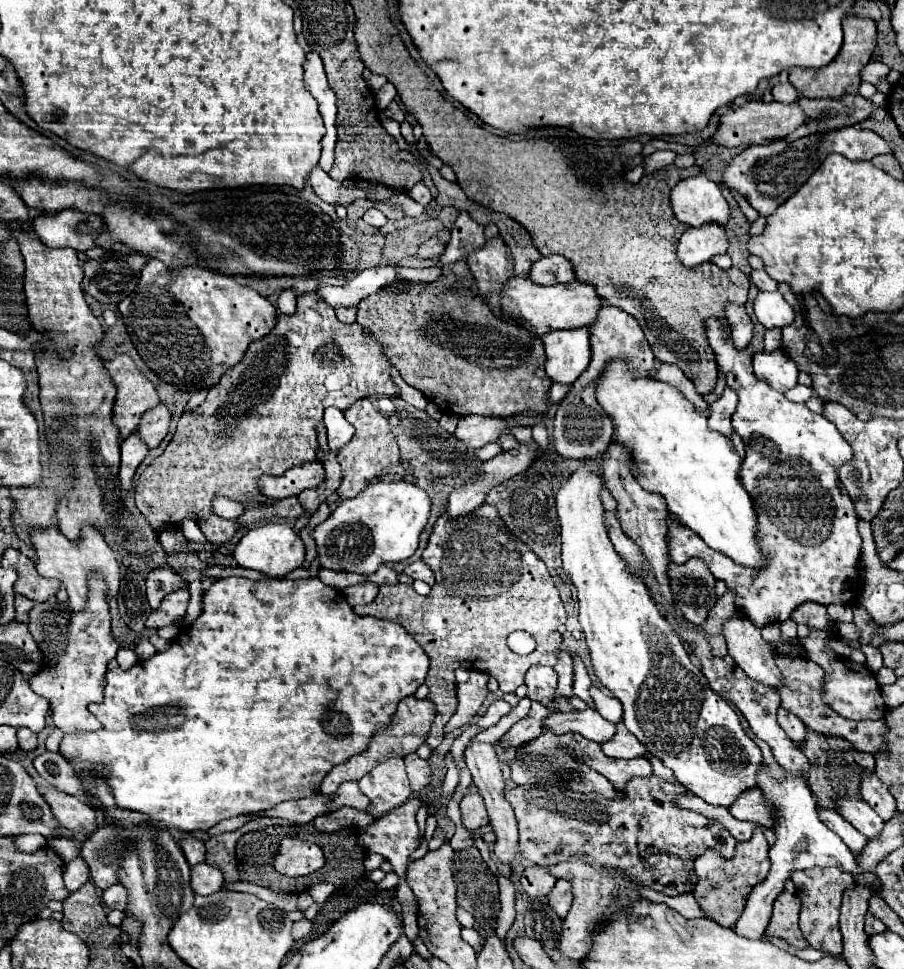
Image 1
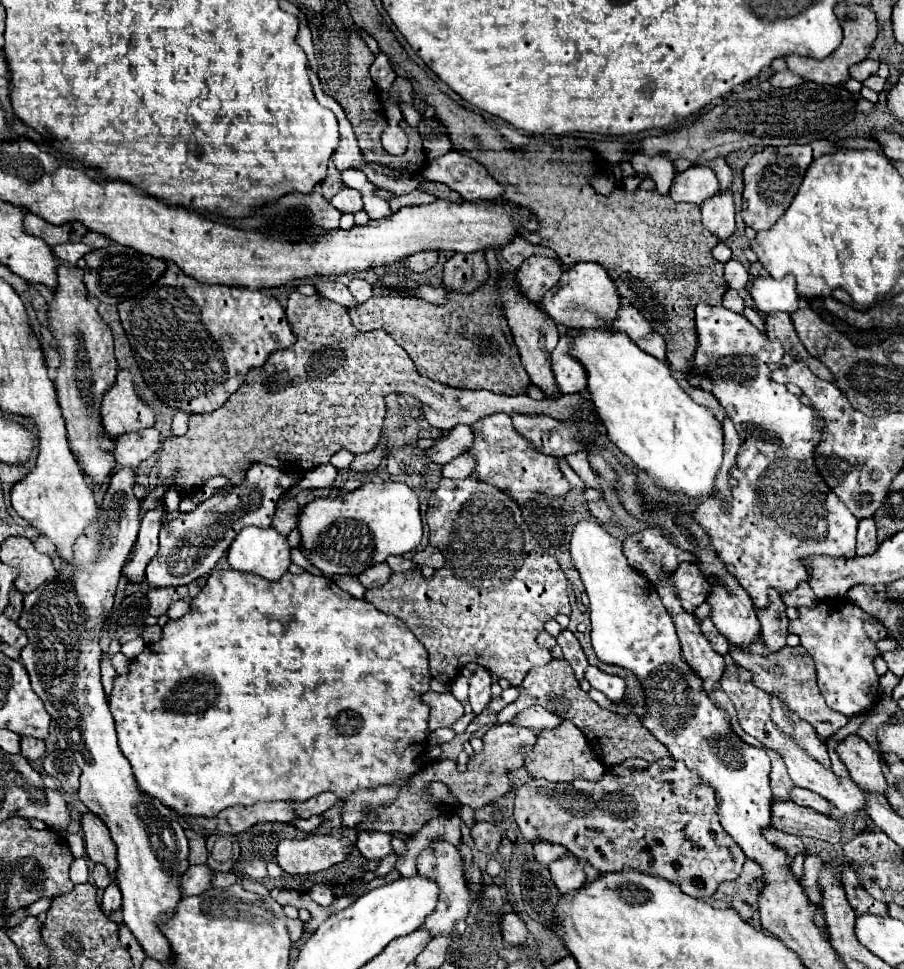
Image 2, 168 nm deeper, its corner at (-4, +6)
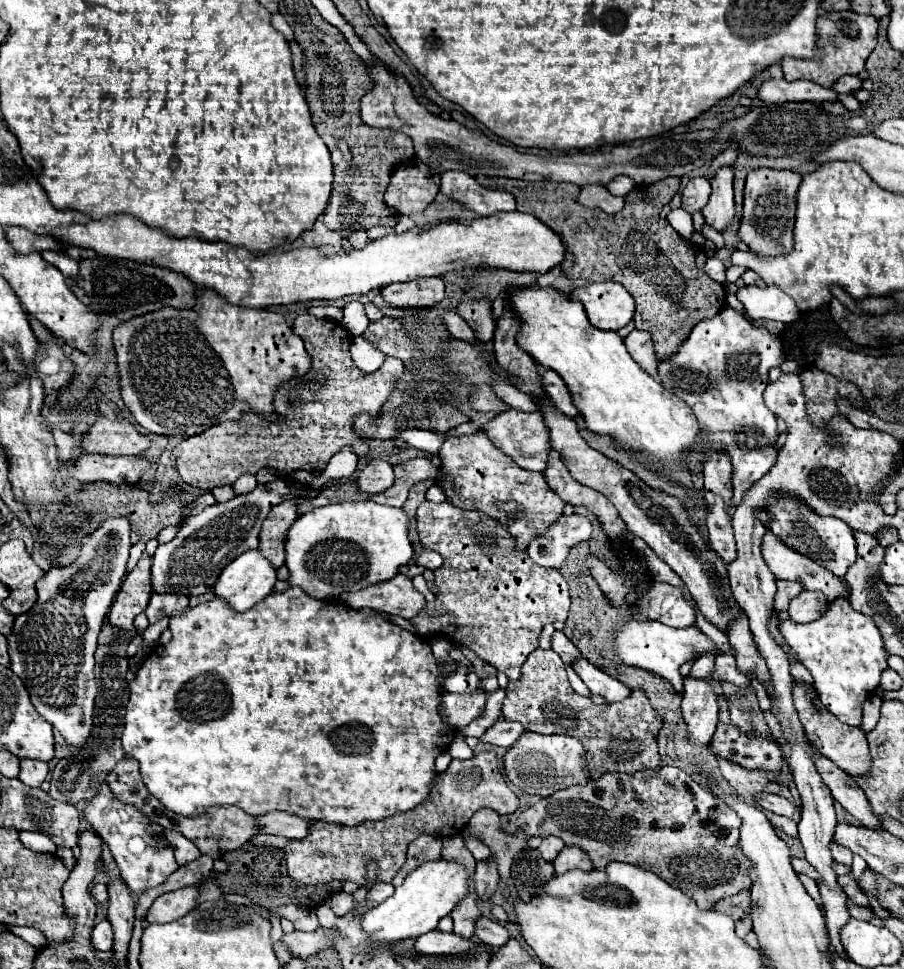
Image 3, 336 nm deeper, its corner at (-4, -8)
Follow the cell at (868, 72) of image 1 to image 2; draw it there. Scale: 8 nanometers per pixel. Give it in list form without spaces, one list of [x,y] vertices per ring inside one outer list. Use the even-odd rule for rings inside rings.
[[[863,60],[863,62],[859,62],[859,64],[853,64],[851,66],[851,78],[855,78],[855,80],[859,80],[859,82],[863,82],[863,80],[867,80],[869,76],[873,76],[873,74],[877,74],[877,66],[879,66],[879,62],[877,60]]]

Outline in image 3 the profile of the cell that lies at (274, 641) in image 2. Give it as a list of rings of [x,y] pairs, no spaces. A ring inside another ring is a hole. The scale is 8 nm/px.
[[[297,586],[285,592],[269,594],[263,602],[255,604],[247,612],[237,612],[223,598],[215,596],[173,616],[169,630],[173,634],[171,642],[165,646],[155,646],[147,654],[129,686],[131,696],[125,708],[127,712],[121,736],[125,756],[139,762],[143,784],[167,810],[185,818],[195,818],[207,814],[213,806],[237,806],[251,816],[283,810],[311,818],[315,822],[325,820],[357,826],[363,820],[383,820],[393,814],[413,810],[429,794],[431,778],[435,776],[433,762],[455,738],[455,730],[441,720],[437,710],[441,702],[441,694],[437,692],[441,668],[437,666],[429,642],[393,622],[383,620],[381,616],[365,616],[345,604],[313,598]]]

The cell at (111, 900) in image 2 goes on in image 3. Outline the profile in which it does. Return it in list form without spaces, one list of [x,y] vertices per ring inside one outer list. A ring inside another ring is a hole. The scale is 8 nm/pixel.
[[[107,918],[101,920],[93,930],[93,946],[99,952],[105,952],[105,950],[113,948],[113,926]]]

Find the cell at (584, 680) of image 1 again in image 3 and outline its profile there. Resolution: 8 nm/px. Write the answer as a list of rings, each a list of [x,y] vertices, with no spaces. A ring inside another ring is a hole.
[[[555,632],[553,634],[553,644],[551,644],[551,648],[561,656],[561,660],[565,662],[565,664],[575,664],[577,660],[581,660],[581,652],[575,648],[575,644],[563,634],[563,632]]]

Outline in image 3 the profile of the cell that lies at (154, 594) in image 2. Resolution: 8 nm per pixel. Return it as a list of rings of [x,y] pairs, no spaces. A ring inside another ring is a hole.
[[[153,594],[145,614],[149,618],[149,624],[153,624],[155,620],[159,620],[163,616],[175,616],[175,614],[183,612],[187,606],[189,606],[189,598],[171,596],[171,594]]]

